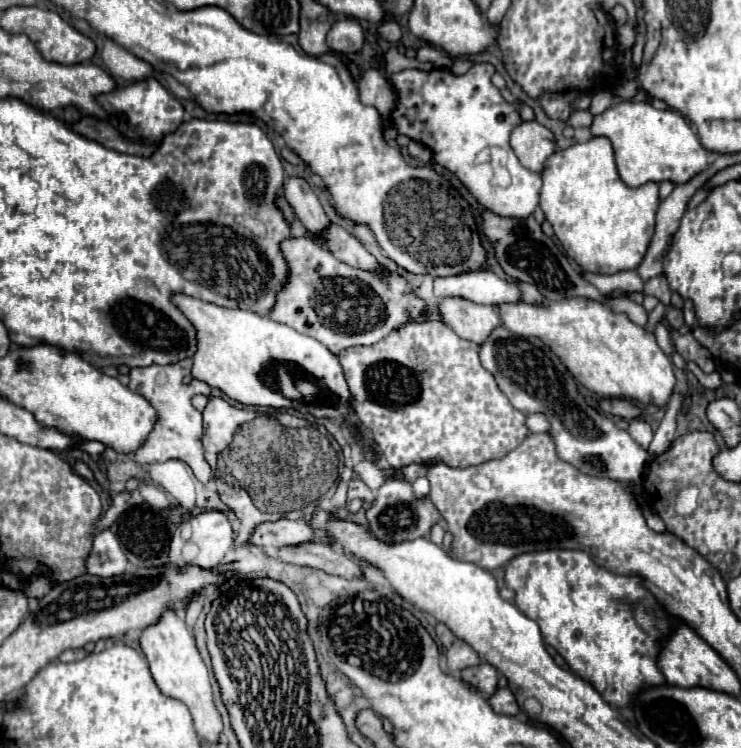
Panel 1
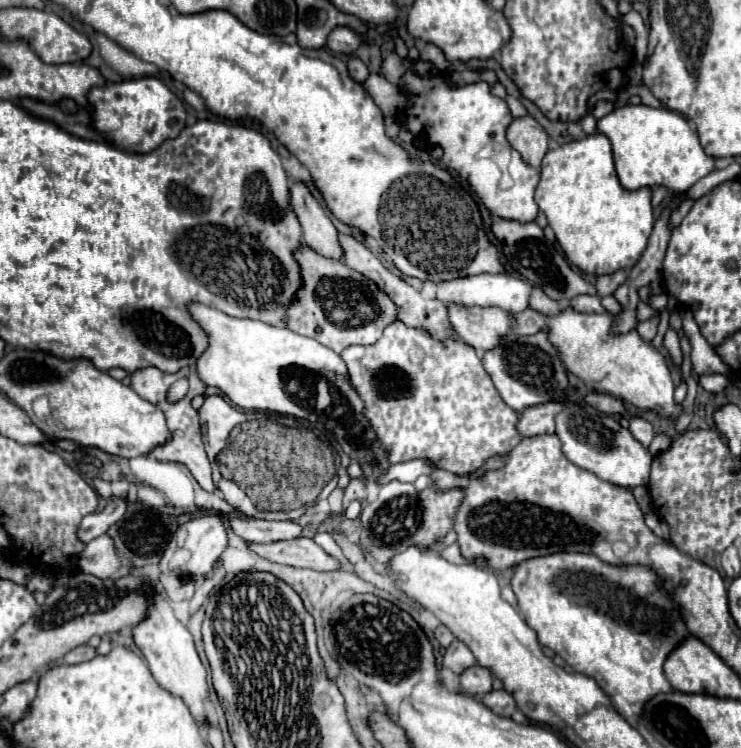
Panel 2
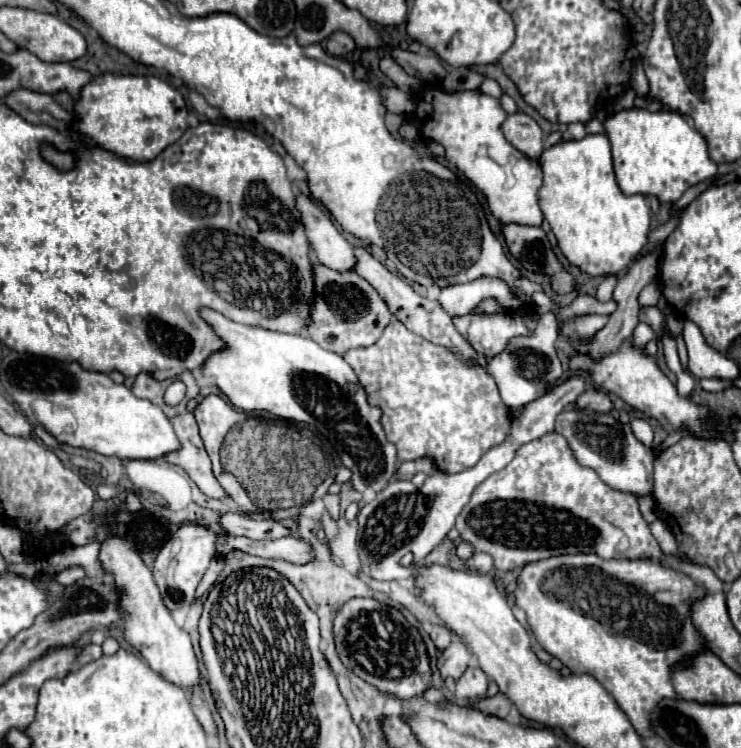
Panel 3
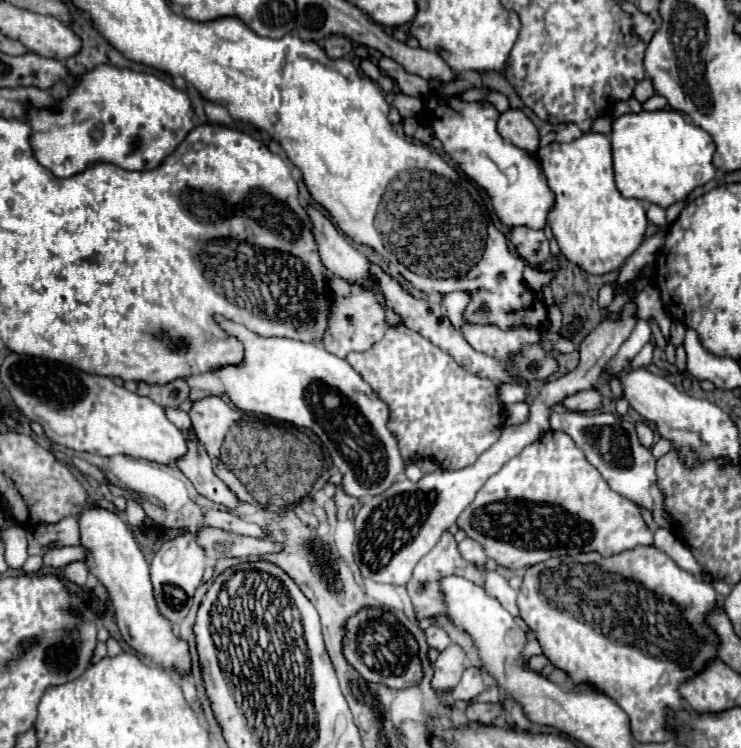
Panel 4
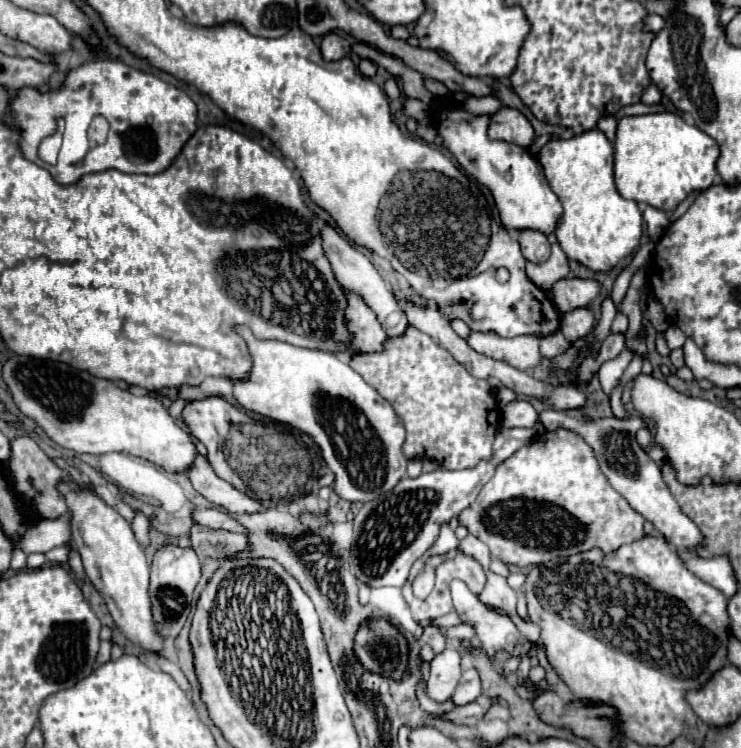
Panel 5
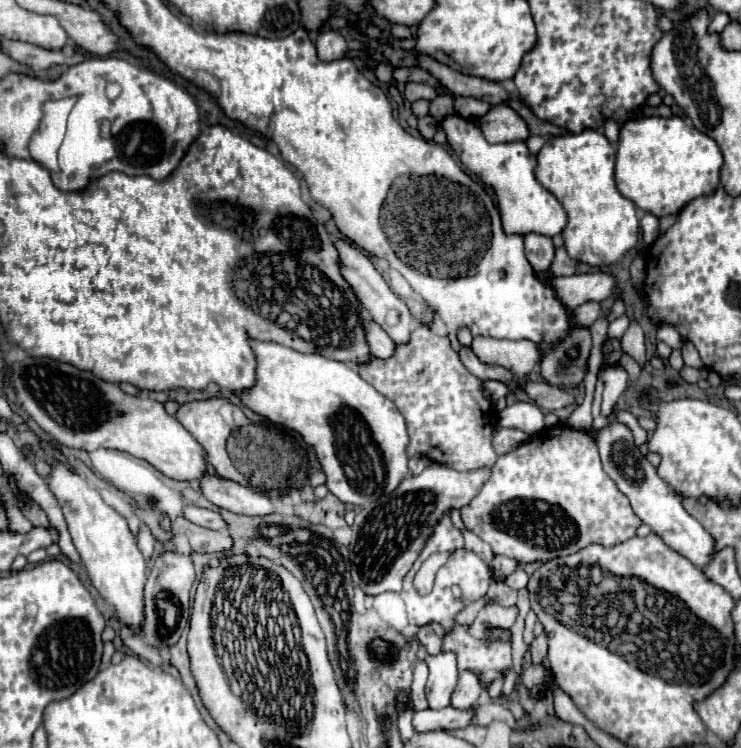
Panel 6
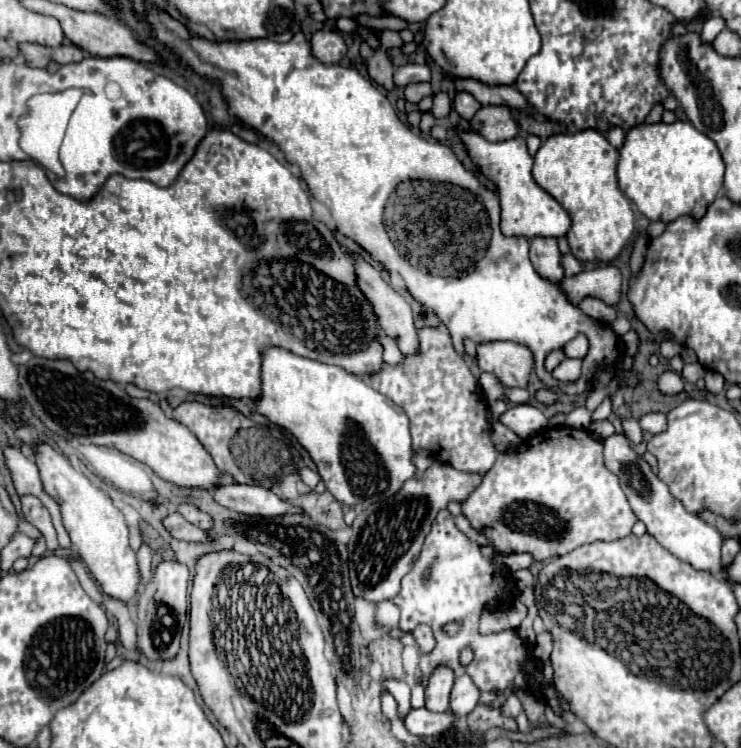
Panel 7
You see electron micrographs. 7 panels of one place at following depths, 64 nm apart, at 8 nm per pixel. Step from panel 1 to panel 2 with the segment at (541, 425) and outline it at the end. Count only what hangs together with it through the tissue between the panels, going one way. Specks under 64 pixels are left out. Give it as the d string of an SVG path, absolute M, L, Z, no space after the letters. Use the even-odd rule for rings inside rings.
M548 402L534 408L528 408L518 422L518 430L522 436L536 434L554 434L554 414L562 408L562 402Z

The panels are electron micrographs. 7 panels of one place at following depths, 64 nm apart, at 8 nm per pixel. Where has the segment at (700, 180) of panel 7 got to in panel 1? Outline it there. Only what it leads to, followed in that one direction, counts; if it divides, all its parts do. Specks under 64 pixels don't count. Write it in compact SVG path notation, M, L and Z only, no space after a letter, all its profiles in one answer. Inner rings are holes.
M618 102L616 106L610 106L606 112L594 116L590 132L592 136L606 136L612 142L618 174L628 186L642 186L646 182L664 182L664 180L684 184L708 168L708 152L704 150L704 146L700 144L700 140L684 120L684 116L670 108L656 110L648 102Z

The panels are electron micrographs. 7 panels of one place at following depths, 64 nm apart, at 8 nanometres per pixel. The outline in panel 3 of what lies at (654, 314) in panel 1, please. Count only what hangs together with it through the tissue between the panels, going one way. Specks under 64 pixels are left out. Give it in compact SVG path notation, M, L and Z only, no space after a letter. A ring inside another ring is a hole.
M638 324L634 334L632 334L634 346L638 346L638 348L644 348L652 338L654 338L654 330L648 324Z

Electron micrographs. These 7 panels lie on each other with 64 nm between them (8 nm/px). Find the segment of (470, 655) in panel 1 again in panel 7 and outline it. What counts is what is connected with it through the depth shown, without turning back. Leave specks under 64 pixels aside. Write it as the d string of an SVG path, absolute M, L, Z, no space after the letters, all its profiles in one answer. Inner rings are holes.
M436 666L428 676L426 686L426 708L432 712L446 712L450 690L454 686L454 672L448 666Z

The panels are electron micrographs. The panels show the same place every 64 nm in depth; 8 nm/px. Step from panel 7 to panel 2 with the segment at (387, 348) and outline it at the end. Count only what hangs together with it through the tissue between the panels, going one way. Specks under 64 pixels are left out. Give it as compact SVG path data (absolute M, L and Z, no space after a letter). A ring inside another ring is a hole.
M300 244L294 256L300 264L300 280L304 280L304 288L296 292L296 300L286 304L286 326L294 332L310 336L340 354L352 344L366 346L378 342L384 328L398 318L398 308L392 298L344 262L328 260L318 252L312 252L306 244Z

